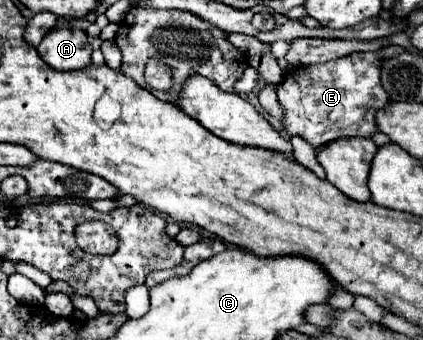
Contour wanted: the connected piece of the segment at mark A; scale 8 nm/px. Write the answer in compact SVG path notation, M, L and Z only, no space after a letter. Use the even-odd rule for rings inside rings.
M62 24L48 32L36 46L36 52L54 70L80 70L92 64L92 46L88 44L88 34L70 24Z

